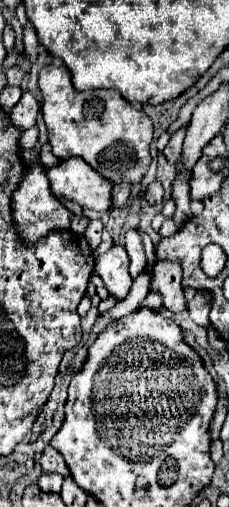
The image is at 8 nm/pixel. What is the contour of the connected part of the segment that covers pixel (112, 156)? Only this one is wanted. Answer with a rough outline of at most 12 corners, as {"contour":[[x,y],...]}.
{"contour":[[65,65],[39,75],[59,159],[139,183],[153,123],[111,89],[75,91]]}

